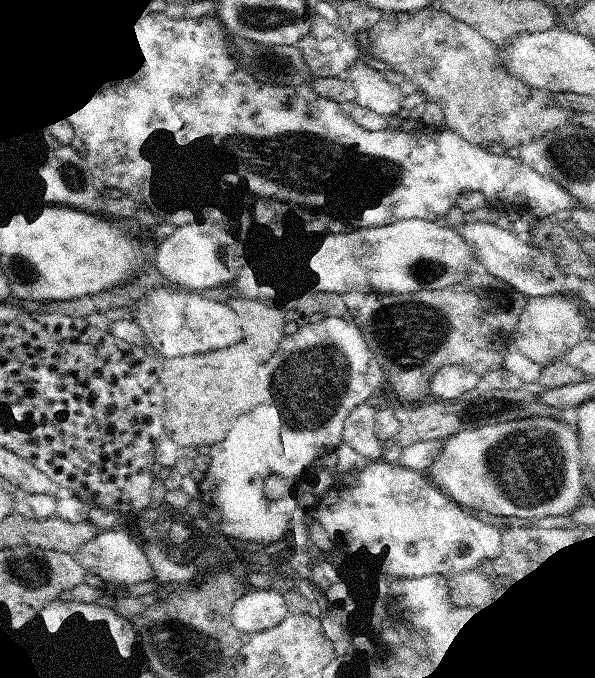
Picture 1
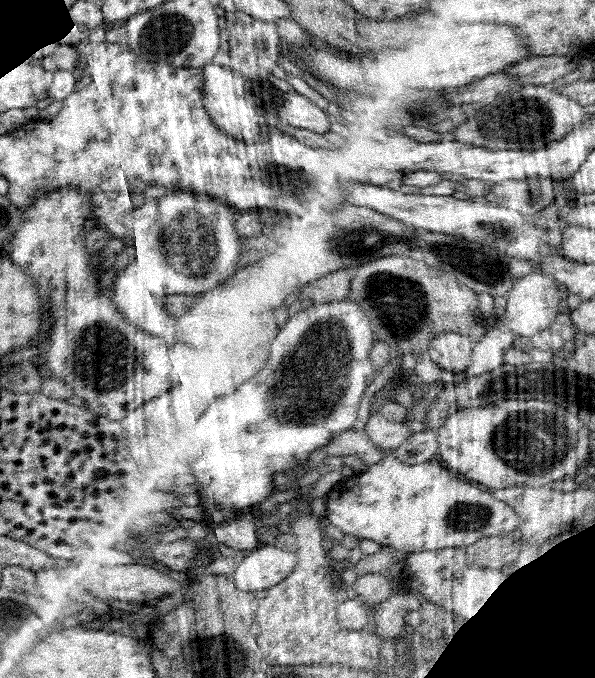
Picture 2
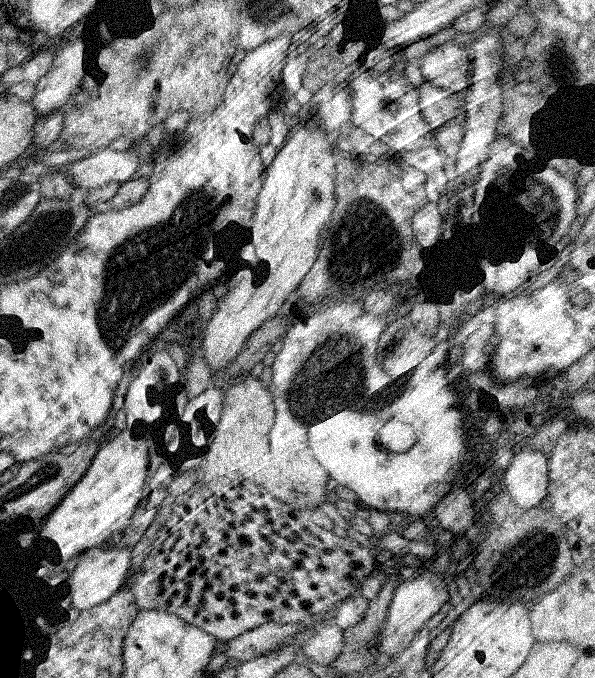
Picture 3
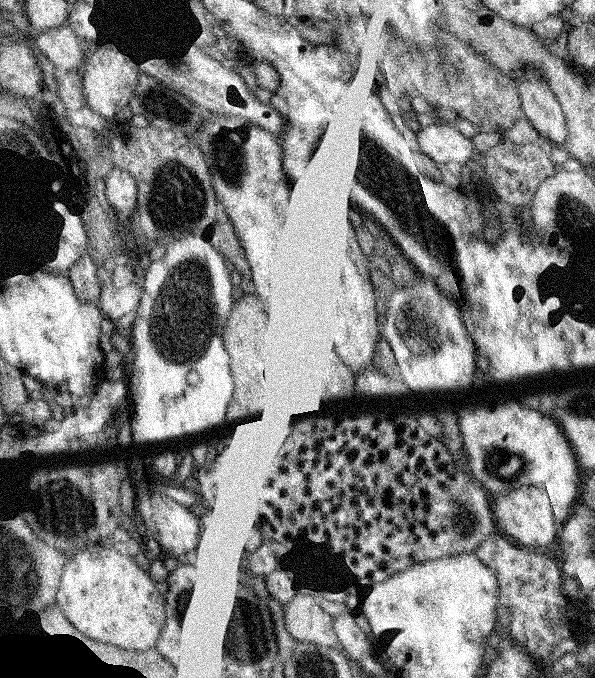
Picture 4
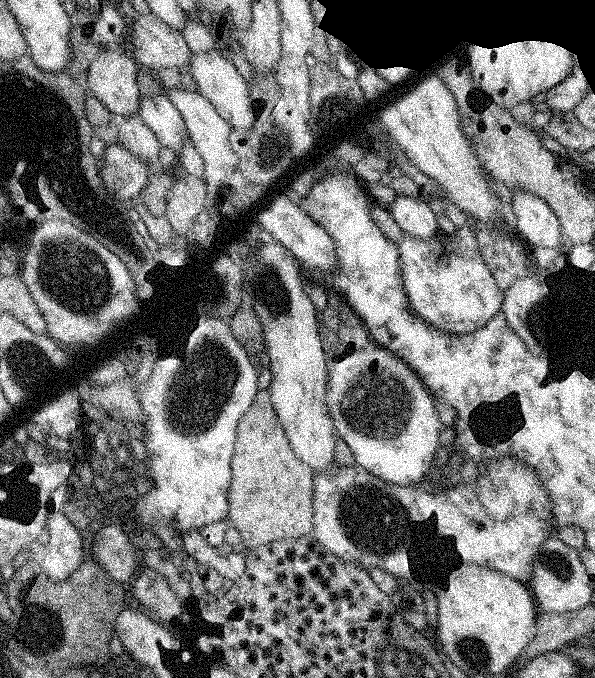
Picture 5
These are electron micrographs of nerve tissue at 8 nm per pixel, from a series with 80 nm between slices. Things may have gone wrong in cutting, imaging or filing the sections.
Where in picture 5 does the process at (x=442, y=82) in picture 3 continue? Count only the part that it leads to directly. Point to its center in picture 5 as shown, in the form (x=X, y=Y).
(x=112, y=80)

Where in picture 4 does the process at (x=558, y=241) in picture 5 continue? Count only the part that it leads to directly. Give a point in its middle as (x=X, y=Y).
(x=539, y=108)

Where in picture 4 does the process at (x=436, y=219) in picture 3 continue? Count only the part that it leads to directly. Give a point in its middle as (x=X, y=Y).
(x=120, y=189)

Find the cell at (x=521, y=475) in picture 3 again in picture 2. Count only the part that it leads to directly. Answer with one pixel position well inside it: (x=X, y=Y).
(x=264, y=567)

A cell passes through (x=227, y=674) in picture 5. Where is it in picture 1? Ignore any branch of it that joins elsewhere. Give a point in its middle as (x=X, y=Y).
(x=12, y=468)

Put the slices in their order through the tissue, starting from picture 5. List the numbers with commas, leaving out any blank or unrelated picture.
5, 2, 4, 1, 3

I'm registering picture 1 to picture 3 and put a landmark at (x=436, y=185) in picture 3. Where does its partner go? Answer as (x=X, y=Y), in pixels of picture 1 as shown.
(x=501, y=384)

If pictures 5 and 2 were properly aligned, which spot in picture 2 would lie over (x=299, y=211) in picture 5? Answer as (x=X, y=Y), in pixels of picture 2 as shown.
(x=388, y=185)

